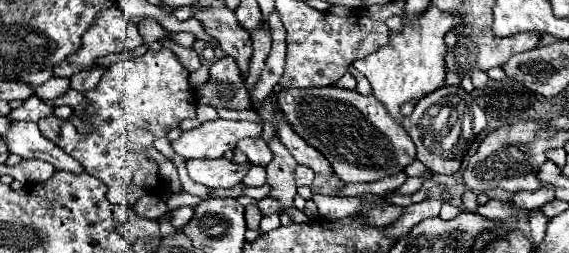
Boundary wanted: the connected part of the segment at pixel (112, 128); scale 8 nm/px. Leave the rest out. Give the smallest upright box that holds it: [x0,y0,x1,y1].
[39,49,197,207]

